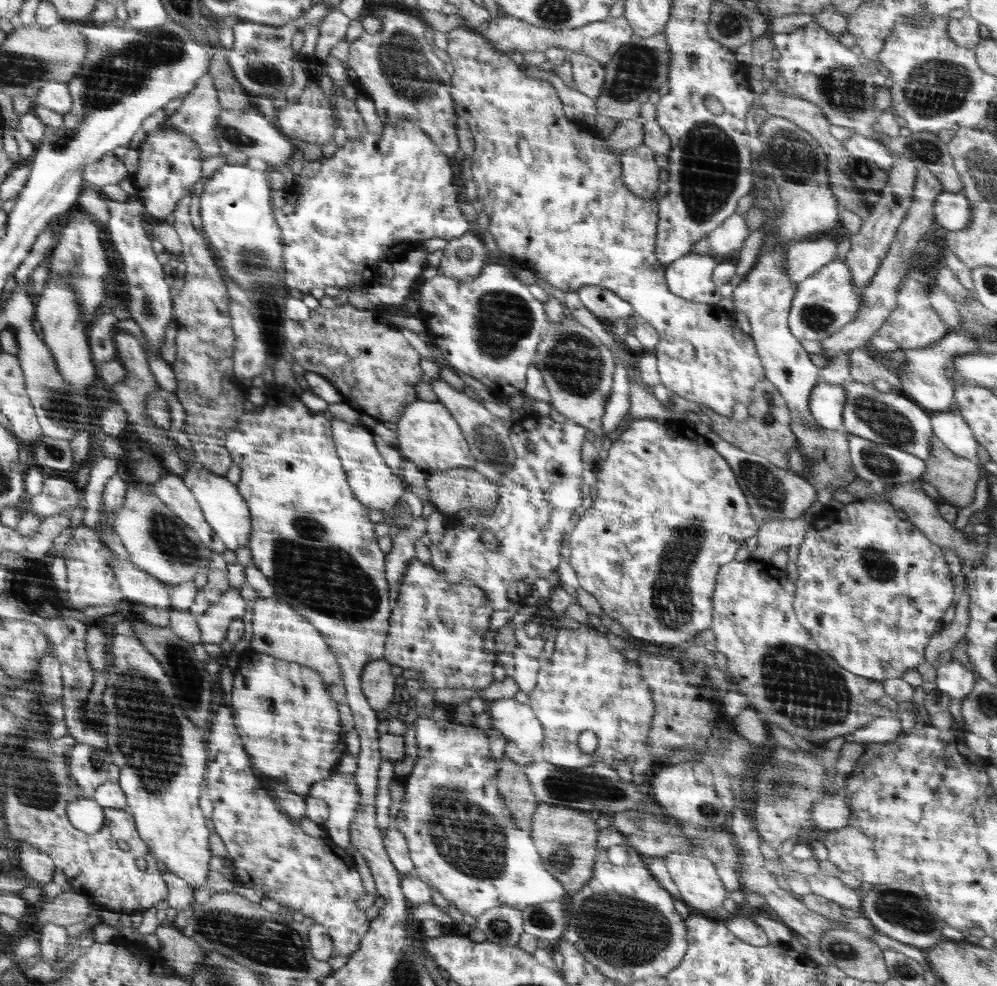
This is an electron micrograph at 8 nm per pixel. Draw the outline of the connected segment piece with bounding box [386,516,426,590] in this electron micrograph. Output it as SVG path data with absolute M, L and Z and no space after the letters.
M414 519L410 526L394 536L392 550L386 559L386 580L390 588L399 590L407 563L415 559L415 543L426 533L426 519Z

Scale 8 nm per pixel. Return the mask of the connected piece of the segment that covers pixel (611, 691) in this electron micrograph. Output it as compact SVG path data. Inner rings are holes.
M587 625L576 630L560 628L555 640L550 664L539 668L536 686L528 693L527 703L544 731L539 758L567 769L582 769L603 762L614 769L627 764L632 768L632 775L644 775L651 771L655 762L648 750L648 736L655 706L639 664L626 659L622 652L612 647L605 633ZM583 730L592 730L598 737L598 748L592 754L584 754L577 746L578 737Z

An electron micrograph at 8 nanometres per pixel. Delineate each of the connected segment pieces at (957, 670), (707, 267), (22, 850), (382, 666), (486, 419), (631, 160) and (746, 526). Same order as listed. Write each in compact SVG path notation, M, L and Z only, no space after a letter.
M953 659L946 665L937 666L936 684L938 690L951 696L955 702L961 702L973 689L976 676L960 661Z
M688 253L666 267L668 291L686 300L716 305L722 300L718 287L712 282L718 262L709 254Z
M18 841L18 858L20 866L26 872L30 879L36 881L41 886L52 882L54 878L54 861L39 848L22 844Z
M384 659L370 661L361 674L361 686L369 705L375 711L388 707L394 694L394 676L390 674L390 663Z
M440 376L438 379L428 379L428 381L438 397L438 403L441 403L450 412L461 427L461 433L469 441L474 458L478 462L485 462L488 466L492 466L500 473L508 472L514 466L516 458L512 448L513 444L509 439L509 432L513 423L520 416L513 412L509 419L496 417L488 412L481 403L469 398L466 393L450 388Z
M642 144L636 148L621 151L621 179L624 186L638 198L658 203L658 173L661 168L654 161L655 152Z
M643 418L632 421L626 430L611 444L608 456L594 466L596 478L595 499L592 508L573 522L569 531L569 562L575 570L580 586L600 603L602 610L619 622L633 640L648 640L656 644L680 644L695 641L703 630L711 628L713 619L712 595L716 584L716 575L722 565L732 562L736 552L745 547L745 540L757 535L760 524L752 518L745 494L738 484L736 475L725 458L711 445L705 436L699 435L691 423L682 420L662 420Z

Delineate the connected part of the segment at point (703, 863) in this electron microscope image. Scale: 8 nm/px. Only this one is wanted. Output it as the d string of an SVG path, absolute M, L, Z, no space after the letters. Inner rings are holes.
M672 851L665 856L665 864L680 892L679 899L686 905L714 912L726 900L727 891L714 863L702 854Z

